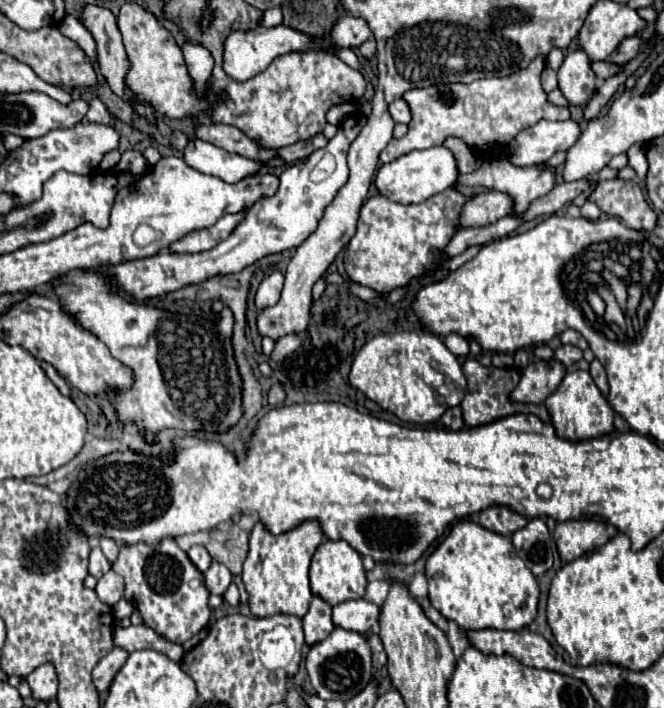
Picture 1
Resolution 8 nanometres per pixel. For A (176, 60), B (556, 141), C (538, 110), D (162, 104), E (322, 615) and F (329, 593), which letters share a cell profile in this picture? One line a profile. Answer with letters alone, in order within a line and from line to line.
A D
B
C
E
F

